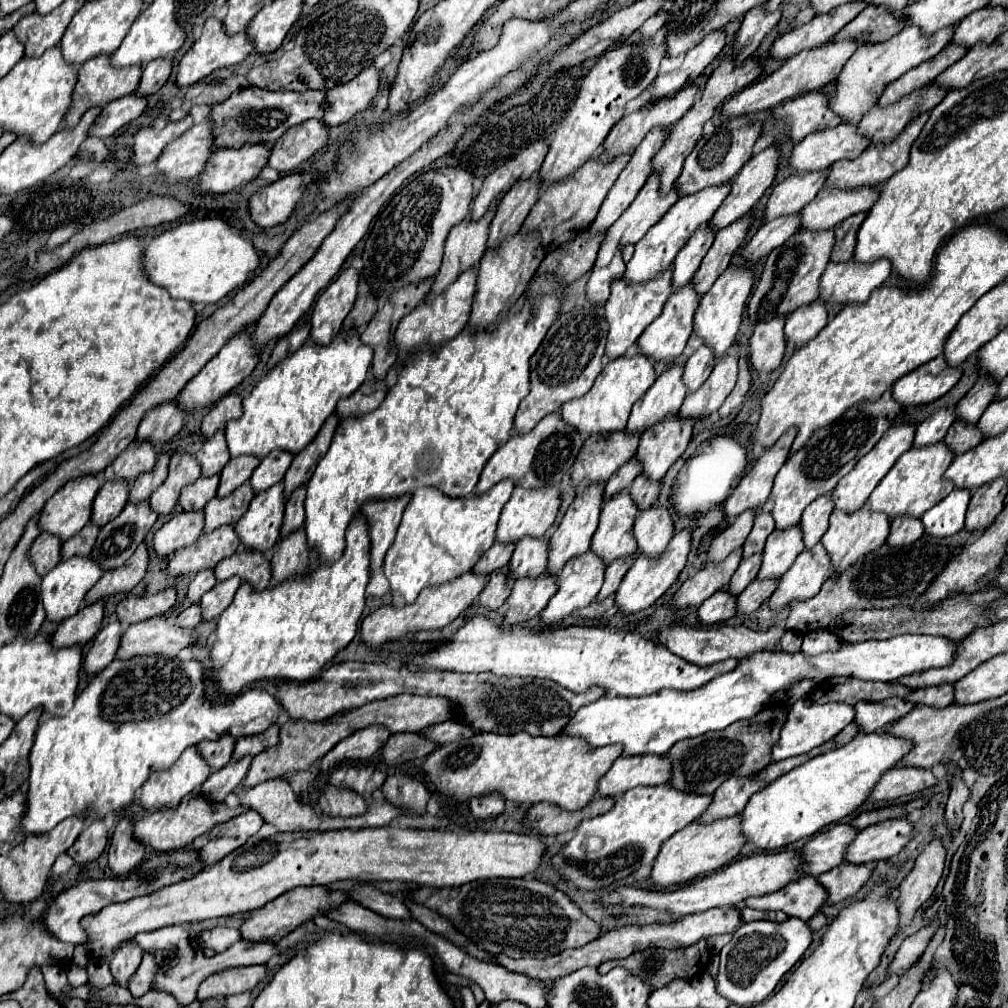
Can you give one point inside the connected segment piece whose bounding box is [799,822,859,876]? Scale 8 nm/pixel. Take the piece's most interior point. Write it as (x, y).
(827, 850)

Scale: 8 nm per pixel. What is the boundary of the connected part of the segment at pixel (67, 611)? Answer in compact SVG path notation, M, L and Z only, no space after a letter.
M71 558L59 562L43 578L41 598L49 622L63 622L79 612L85 594L101 578L101 568L91 558Z

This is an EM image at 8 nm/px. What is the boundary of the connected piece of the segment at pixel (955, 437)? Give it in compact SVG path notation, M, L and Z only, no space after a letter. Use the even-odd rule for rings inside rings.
M953 422L943 442L953 452L953 456L961 456L967 450L975 448L981 440L983 434L977 430L977 426L965 426L963 422Z

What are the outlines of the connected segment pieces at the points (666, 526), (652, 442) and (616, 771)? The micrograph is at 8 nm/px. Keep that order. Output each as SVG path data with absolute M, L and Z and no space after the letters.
M651 506L651 510L641 510L635 518L635 540L639 554L647 558L657 558L665 552L669 540L673 538L673 522L663 506Z
M675 416L673 420L663 420L659 428L651 428L651 432L641 436L635 458L641 462L643 474L649 480L661 480L675 460L681 458L691 440L691 430L691 420L679 420Z
M629 756L617 758L599 778L595 796L615 798L637 786L665 784L671 776L671 762L665 756Z

